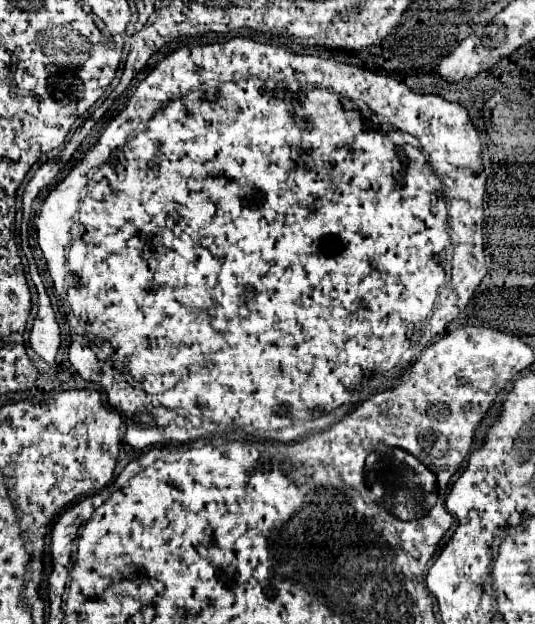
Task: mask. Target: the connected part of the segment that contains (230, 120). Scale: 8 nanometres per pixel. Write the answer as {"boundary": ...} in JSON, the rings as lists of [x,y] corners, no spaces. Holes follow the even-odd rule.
{"boundary":[[[231,38],[223,44],[179,48],[153,68],[97,144],[73,166],[67,178],[49,192],[39,216],[23,216],[21,250],[27,258],[33,284],[45,288],[45,296],[53,298],[53,280],[61,280],[61,300],[65,300],[63,294],[68,294],[76,316],[75,322],[71,322],[69,362],[79,376],[101,384],[109,404],[127,416],[125,440],[133,448],[143,450],[167,442],[183,444],[209,432],[229,430],[243,430],[267,438],[273,436],[267,432],[283,430],[285,434],[279,434],[277,440],[293,442],[301,434],[309,434],[307,430],[315,432],[339,422],[355,404],[391,388],[395,384],[389,380],[393,378],[391,370],[401,364],[401,356],[431,344],[467,306],[485,276],[483,197],[486,181],[479,136],[463,106],[447,102],[441,96],[415,94],[389,74],[369,72],[363,67],[319,56],[297,56],[283,48],[257,44],[247,38]],[[409,136],[415,136],[421,148],[413,148]],[[101,300],[103,322],[88,322],[87,304],[101,304]]]}

